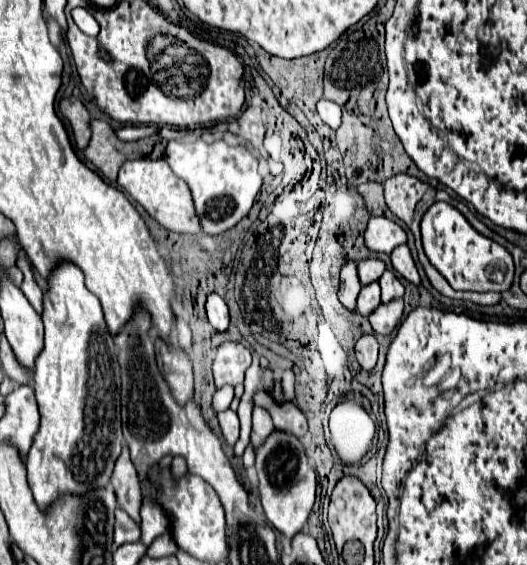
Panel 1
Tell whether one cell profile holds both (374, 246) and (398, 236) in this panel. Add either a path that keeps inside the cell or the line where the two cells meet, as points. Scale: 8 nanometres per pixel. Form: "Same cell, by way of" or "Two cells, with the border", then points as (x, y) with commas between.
Same cell, by way of (384, 243)

